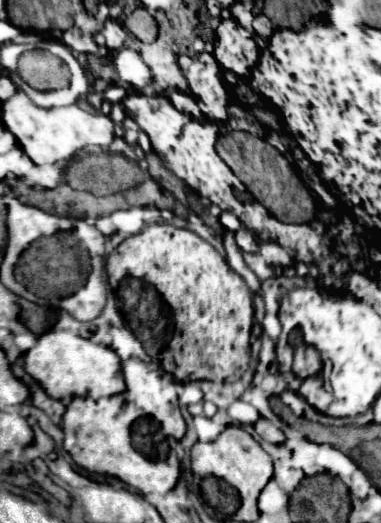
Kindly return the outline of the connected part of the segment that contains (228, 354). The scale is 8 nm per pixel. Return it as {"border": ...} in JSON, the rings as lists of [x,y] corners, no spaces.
{"border":[[[160,223],[148,225],[134,235],[134,277],[152,283],[174,313],[178,343],[172,347],[172,355],[166,361],[160,361],[168,373],[172,373],[182,383],[198,379],[208,379],[214,383],[234,383],[244,375],[250,363],[254,293],[246,287],[246,281],[242,281],[242,277],[226,265],[224,257],[220,257],[220,253],[208,241],[188,229]]]}

